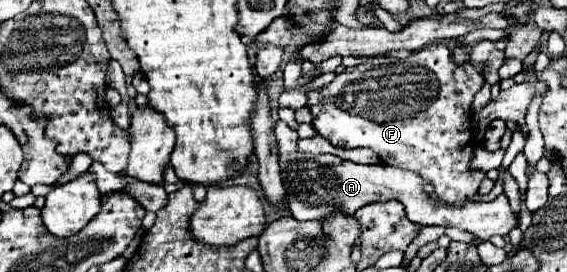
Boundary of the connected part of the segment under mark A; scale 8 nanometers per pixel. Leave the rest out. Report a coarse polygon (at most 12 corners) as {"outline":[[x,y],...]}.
{"outline":[[275,122],[295,220],[399,200],[411,222],[481,240],[519,226],[505,194],[445,204],[417,174],[301,154]]}

